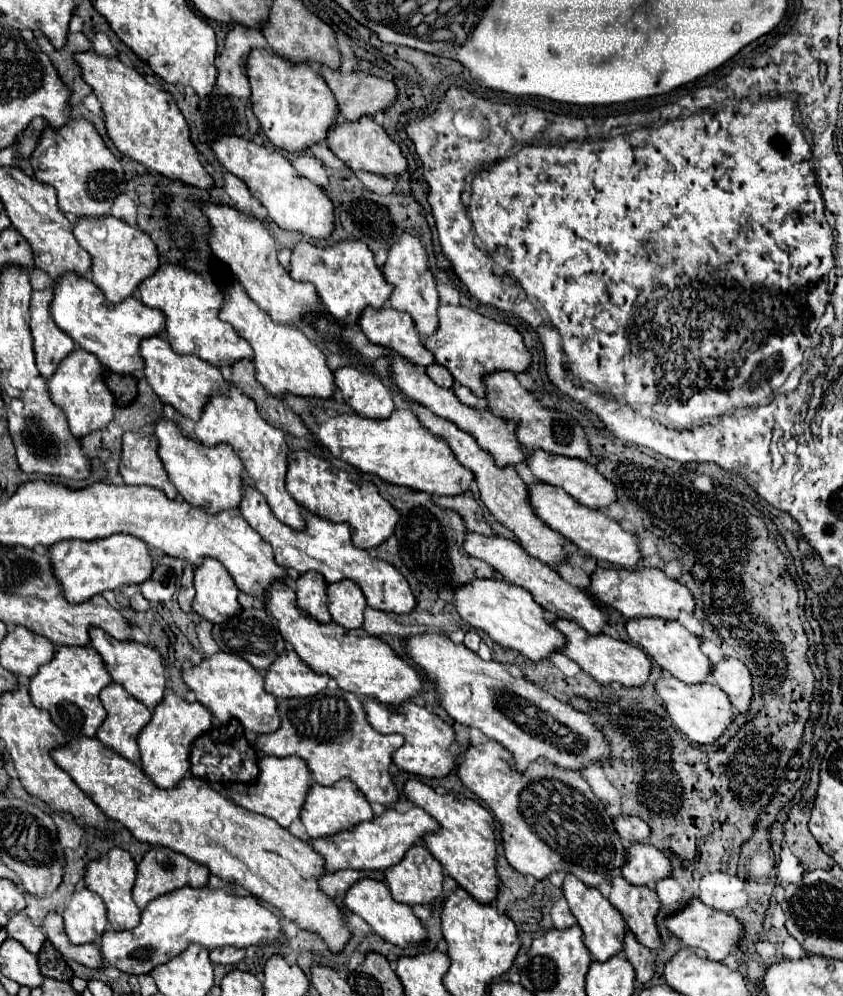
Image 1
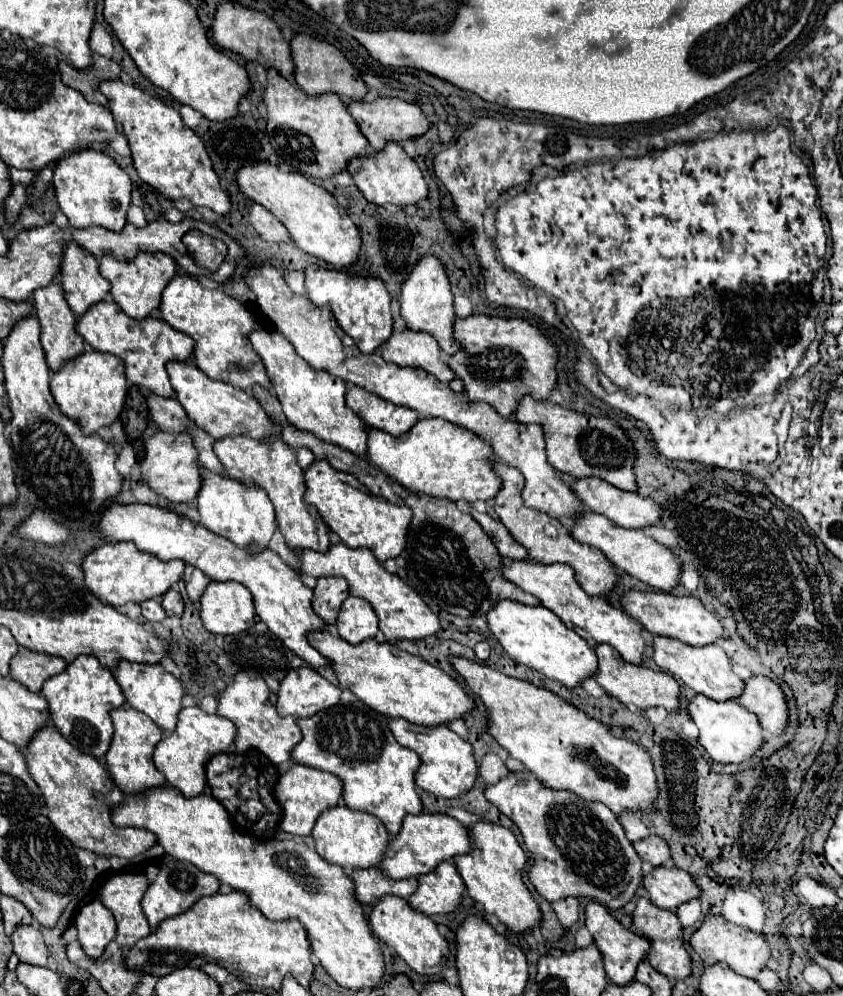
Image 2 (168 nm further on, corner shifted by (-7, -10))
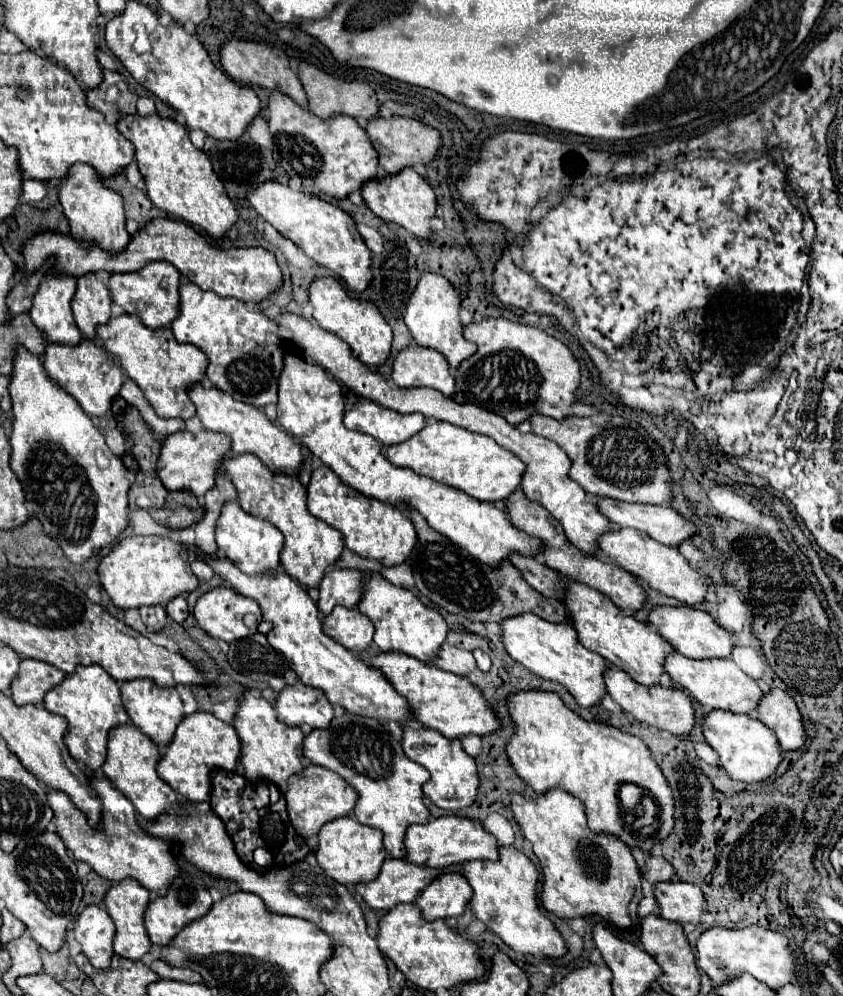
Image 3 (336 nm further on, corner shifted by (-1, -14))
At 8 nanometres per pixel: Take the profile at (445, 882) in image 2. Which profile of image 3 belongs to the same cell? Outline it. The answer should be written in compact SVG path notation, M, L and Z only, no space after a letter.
M461 873L439 875L419 897L425 919L437 921L447 917L459 917L473 897L473 889Z

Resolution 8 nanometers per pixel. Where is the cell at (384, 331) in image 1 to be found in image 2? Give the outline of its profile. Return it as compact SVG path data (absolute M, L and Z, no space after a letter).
M395 331L381 347L379 353L385 361L403 365L403 367L419 367L431 373L441 383L449 383L455 373L447 367L445 359L441 357L441 349L435 339L427 333L419 331Z

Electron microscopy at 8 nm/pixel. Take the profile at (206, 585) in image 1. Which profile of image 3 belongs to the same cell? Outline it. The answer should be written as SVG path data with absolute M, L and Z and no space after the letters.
M221 585L221 587L215 587L207 593L203 593L199 599L197 599L197 605L195 605L195 617L197 617L197 623L215 639L223 639L227 643L231 641L239 641L239 639L245 639L245 637L253 637L257 633L257 625L263 621L263 615L261 615L261 607L249 599L249 597L243 597L239 593L235 593L233 589Z

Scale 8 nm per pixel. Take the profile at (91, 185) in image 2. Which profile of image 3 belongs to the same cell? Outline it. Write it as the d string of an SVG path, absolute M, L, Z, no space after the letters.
M73 165L69 171L69 177L61 183L59 189L59 201L63 207L65 217L71 225L71 235L77 241L93 243L111 255L123 251L131 235L125 231L125 213L123 213L123 199L115 191L107 189L101 179L97 179L97 173L89 165Z

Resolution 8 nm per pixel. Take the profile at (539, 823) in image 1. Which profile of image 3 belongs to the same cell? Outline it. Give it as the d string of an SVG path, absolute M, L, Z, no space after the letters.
M553 789L537 799L511 795L511 811L541 863L545 877L541 901L549 913L561 919L599 915L619 929L631 929L637 923L641 873L631 849L613 835L589 831L585 807L577 797L563 789Z

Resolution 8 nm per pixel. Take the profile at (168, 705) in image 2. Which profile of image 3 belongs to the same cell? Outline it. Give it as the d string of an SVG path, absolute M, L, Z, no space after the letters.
M133 679L133 681L121 685L121 697L123 697L123 705L125 705L127 715L131 717L133 725L139 727L157 747L165 747L173 739L179 721L185 717L183 703L179 699L179 693L175 687L161 689L161 687L153 687L153 683L149 683L147 679L145 681Z

